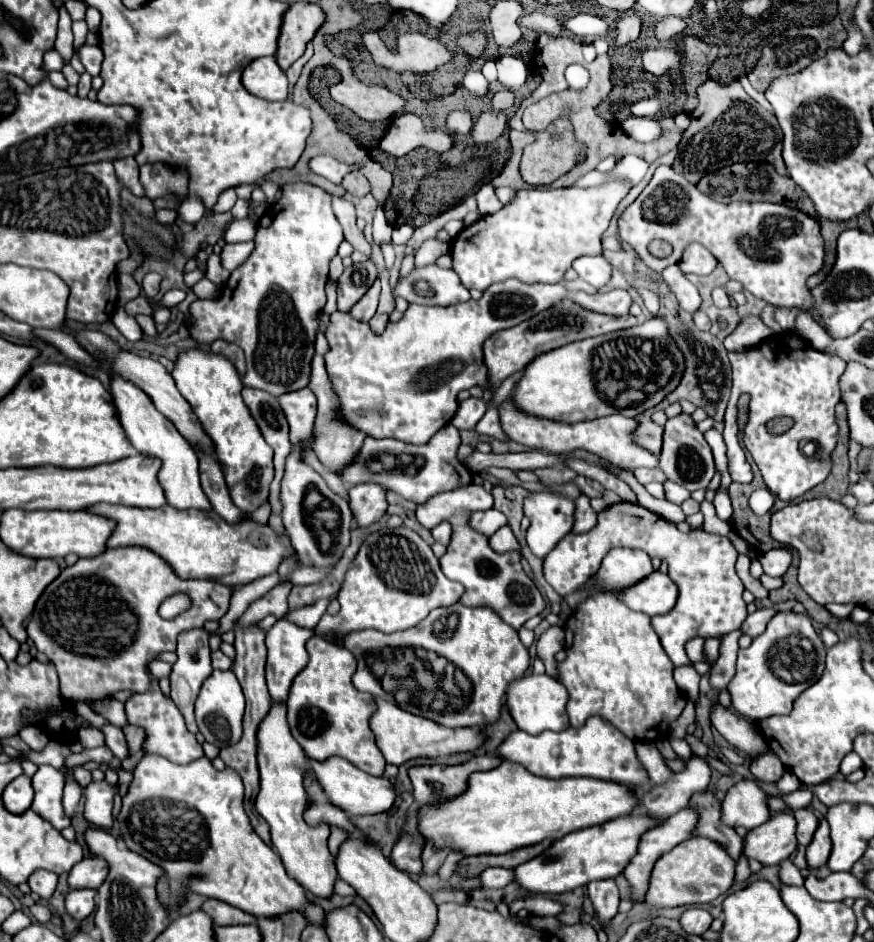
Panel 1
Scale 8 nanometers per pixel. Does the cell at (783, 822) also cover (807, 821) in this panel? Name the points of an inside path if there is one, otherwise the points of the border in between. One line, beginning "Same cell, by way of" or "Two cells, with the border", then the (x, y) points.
Two cells, with the border (792, 811), (797, 821), (796, 835), (799, 841), (799, 845)

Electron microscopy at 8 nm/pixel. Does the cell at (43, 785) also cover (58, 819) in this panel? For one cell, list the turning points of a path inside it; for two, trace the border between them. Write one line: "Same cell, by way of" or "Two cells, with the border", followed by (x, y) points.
Same cell, by way of (51, 813)

